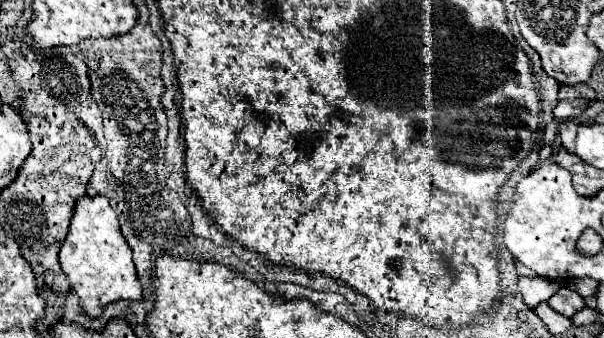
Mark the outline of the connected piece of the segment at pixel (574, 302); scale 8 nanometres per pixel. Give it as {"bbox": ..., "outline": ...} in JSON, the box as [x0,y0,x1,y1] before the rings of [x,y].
{"bbox":[548,288,586,320],"outline":[[[560,288],[560,290],[548,300],[548,304],[550,304],[558,314],[562,314],[562,316],[566,316],[566,318],[570,318],[570,320],[572,320],[572,316],[574,316],[576,312],[580,312],[582,308],[586,308],[584,298],[582,298],[578,292],[570,290],[570,288]]]}

